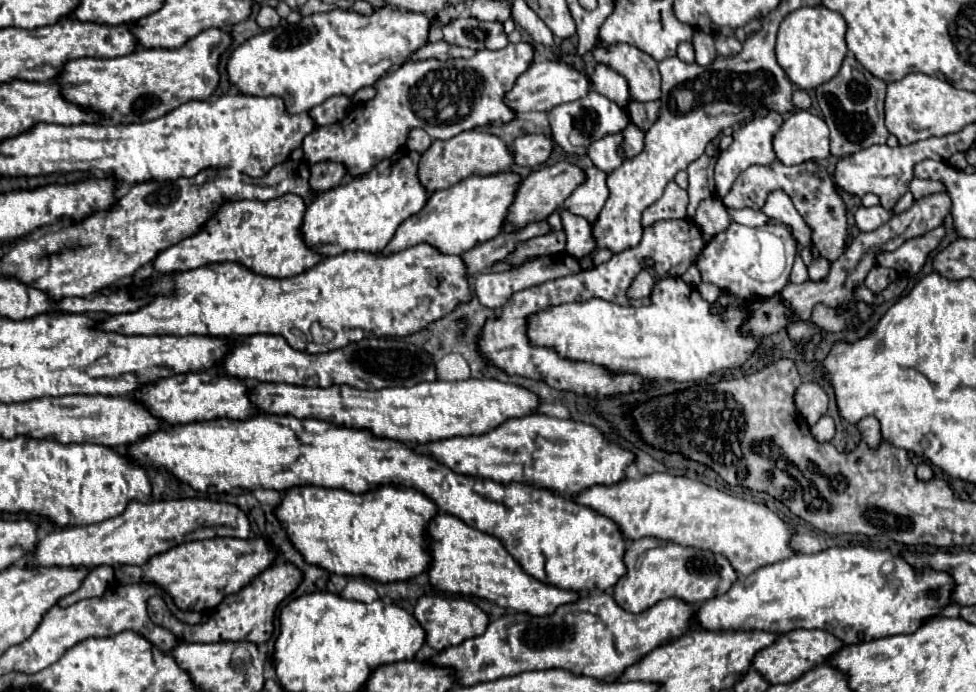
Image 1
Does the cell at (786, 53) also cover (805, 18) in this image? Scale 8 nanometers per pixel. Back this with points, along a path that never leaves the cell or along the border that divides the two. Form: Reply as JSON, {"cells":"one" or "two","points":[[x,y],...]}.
{"cells":"one","points":[[787,53]]}

